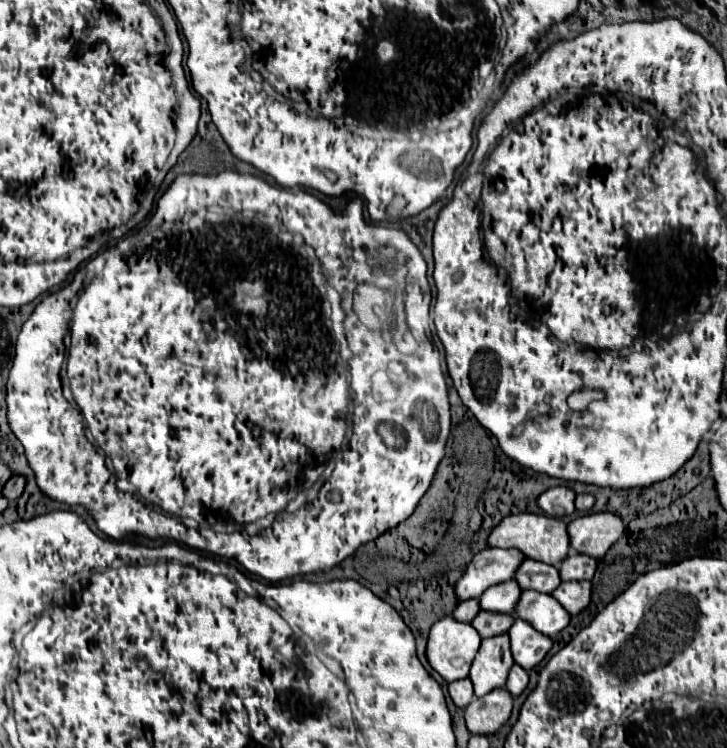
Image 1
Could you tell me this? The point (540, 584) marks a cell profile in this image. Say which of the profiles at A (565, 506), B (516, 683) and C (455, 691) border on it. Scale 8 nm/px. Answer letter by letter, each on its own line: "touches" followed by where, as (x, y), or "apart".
A: apart
B: apart
C: apart

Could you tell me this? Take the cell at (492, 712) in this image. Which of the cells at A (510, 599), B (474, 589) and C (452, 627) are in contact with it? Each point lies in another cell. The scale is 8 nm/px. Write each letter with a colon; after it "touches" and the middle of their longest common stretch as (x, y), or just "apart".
A: apart
B: apart
C: apart

